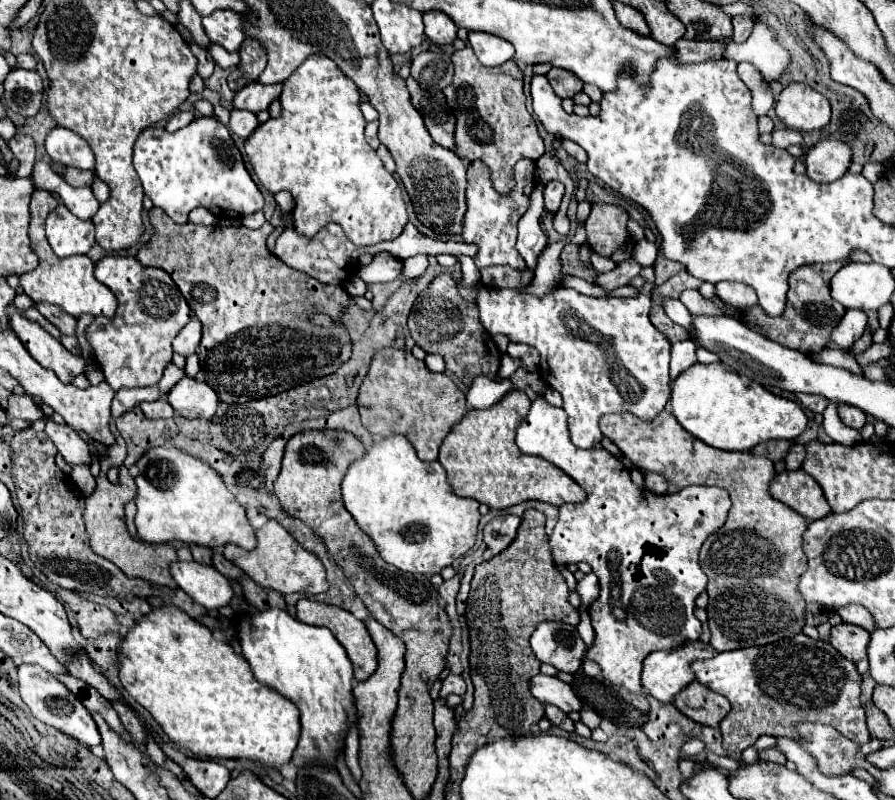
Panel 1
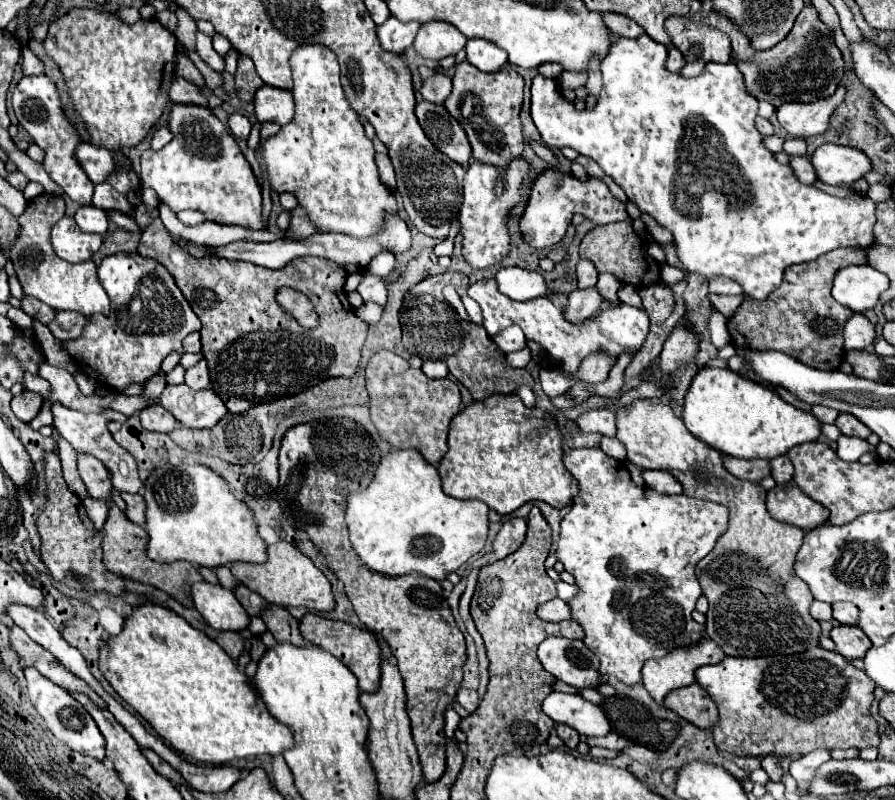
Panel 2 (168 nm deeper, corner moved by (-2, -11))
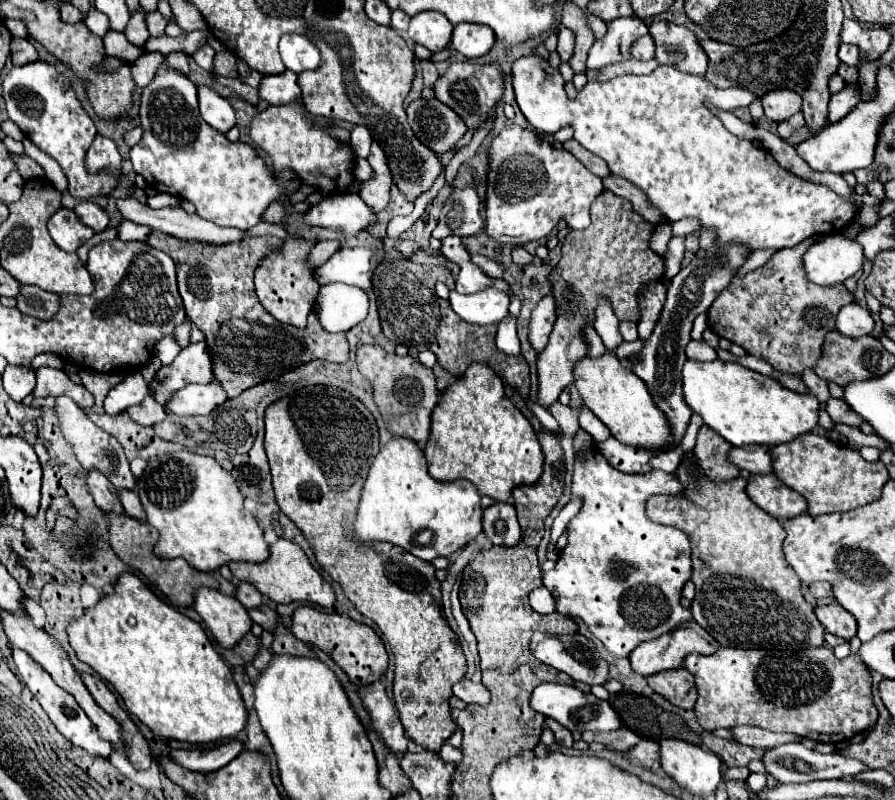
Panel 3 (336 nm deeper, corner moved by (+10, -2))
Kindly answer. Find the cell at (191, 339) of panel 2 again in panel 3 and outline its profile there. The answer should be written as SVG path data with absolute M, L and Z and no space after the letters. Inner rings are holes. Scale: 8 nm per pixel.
M182 323L174 329L174 337L180 343L180 347L188 347L190 345L190 323Z

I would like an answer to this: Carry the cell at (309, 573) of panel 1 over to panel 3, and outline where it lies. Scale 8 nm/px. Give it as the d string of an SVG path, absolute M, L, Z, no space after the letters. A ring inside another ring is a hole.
M278 539L274 545L270 545L270 557L264 563L242 563L234 561L228 565L236 581L252 583L262 595L270 597L274 603L288 605L292 601L308 601L316 603L320 607L332 607L336 603L336 593L332 585L312 567L306 553L288 539Z

